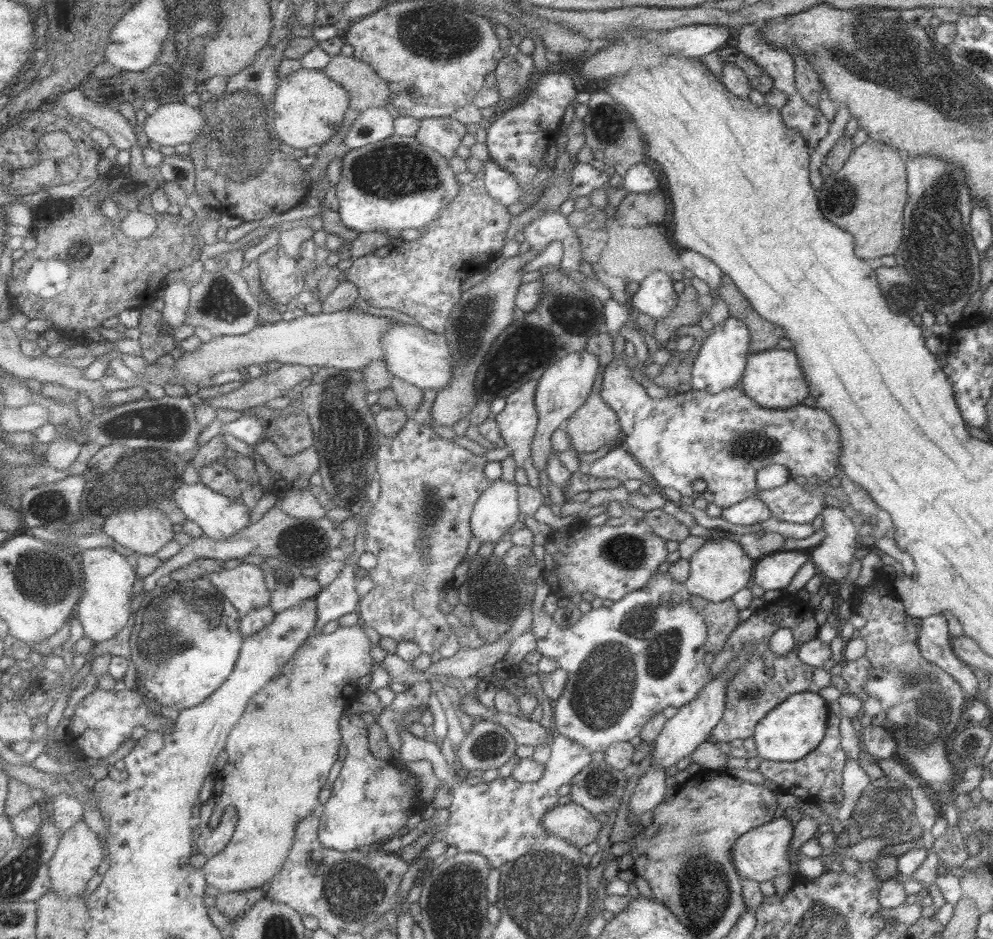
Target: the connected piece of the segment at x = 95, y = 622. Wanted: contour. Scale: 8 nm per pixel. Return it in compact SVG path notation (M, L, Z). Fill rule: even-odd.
M114 546L98 547L80 553L86 574L85 594L78 604L76 617L81 621L85 635L96 642L115 638L131 620L137 570L128 555L116 552Z

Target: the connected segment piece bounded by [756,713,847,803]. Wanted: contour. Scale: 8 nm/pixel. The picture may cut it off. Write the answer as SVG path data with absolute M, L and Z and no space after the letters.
M829 713L827 727L819 745L815 747L803 759L791 762L773 761L763 759L757 764L757 772L761 772L765 780L769 780L775 786L781 786L788 790L788 794L807 801L829 803L833 801L835 792L842 788L842 768L845 766L846 754L840 744L840 716Z

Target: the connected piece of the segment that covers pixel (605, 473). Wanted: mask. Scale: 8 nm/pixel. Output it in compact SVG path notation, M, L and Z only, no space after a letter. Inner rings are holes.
M622 443L607 452L605 456L591 463L579 461L577 468L583 474L590 474L595 478L609 480L611 478L617 481L625 482L629 478L636 478L642 484L652 486L652 490L660 491L656 482L649 476L648 472L641 469L639 464L627 453Z

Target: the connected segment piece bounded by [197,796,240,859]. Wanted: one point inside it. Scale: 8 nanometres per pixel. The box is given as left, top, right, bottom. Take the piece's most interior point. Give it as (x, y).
(213, 840)

